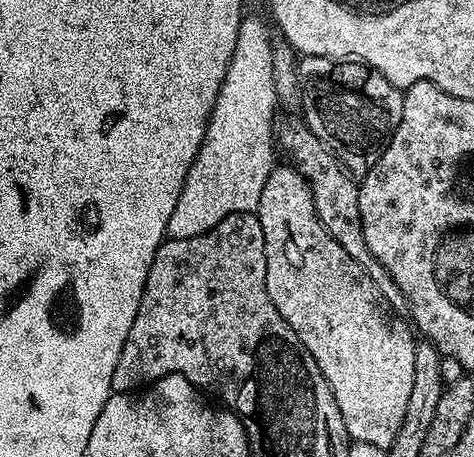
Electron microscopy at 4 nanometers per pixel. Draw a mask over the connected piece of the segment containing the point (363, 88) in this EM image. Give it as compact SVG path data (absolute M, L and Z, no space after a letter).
M304 56L299 61L303 123L343 162L353 177L364 177L382 158L392 131L402 118L404 93L382 73L360 60Z

